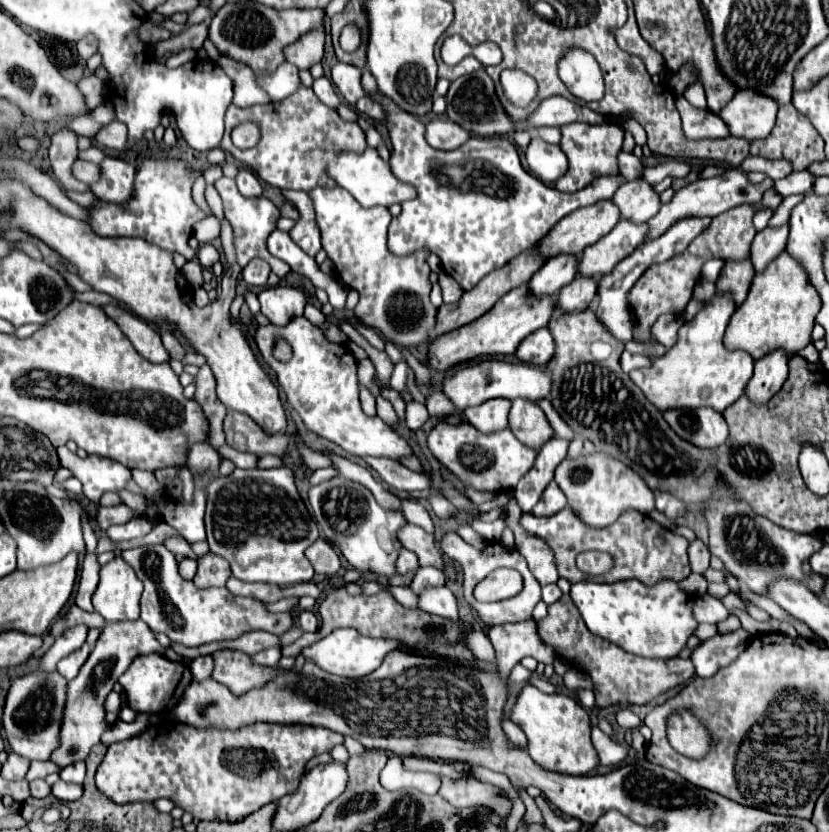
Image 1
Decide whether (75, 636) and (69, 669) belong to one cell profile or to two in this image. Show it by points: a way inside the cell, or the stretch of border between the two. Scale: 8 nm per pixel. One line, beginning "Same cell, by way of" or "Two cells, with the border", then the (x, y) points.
Two cells, with the border (56, 669), (61, 658), (68, 656), (71, 652), (78, 650), (83, 644), (87, 643)

